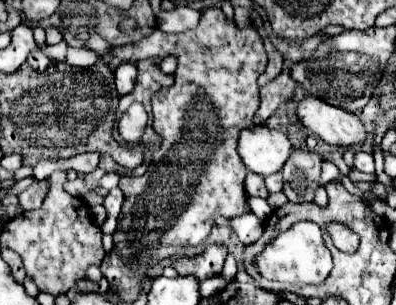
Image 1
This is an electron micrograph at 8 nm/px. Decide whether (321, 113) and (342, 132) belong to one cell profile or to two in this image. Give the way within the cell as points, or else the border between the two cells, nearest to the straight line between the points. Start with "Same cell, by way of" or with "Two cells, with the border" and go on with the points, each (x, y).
Same cell, by way of (333, 121)

